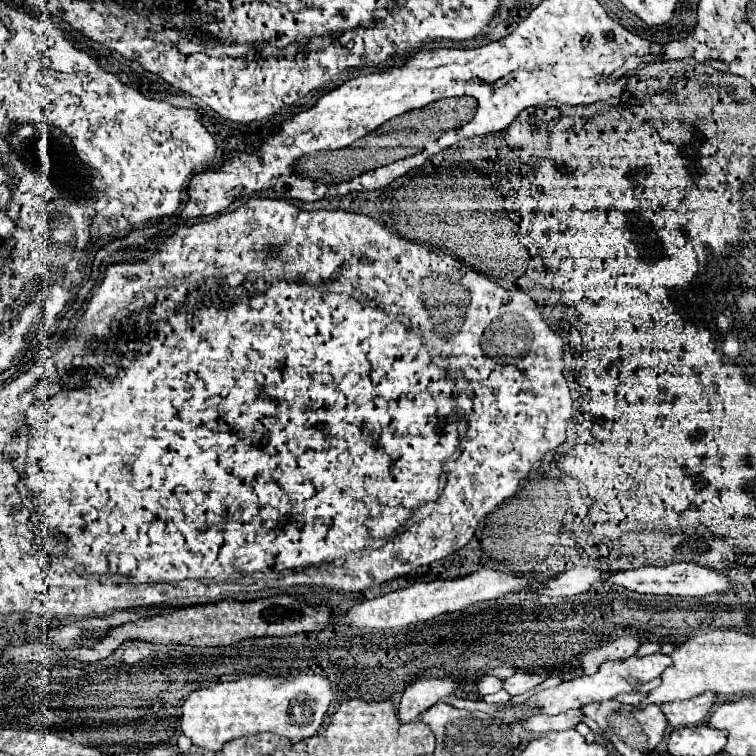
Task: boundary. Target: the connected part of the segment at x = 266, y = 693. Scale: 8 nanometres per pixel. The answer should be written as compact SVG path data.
M292 674L292 676L246 676L236 682L216 682L206 688L200 688L188 696L182 706L182 732L192 740L194 746L200 746L210 752L220 752L222 746L230 740L254 736L260 732L272 732L288 738L290 742L300 742L318 734L328 716L328 708L334 702L334 686L326 694L326 676L320 674Z

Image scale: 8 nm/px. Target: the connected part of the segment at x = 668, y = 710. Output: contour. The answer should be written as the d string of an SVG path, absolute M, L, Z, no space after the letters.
M706 692L702 696L684 700L684 702L670 702L670 704L662 704L662 712L668 718L672 728L682 728L682 726L698 726L702 724L702 720L708 718L710 710L712 710L712 702L714 694Z

